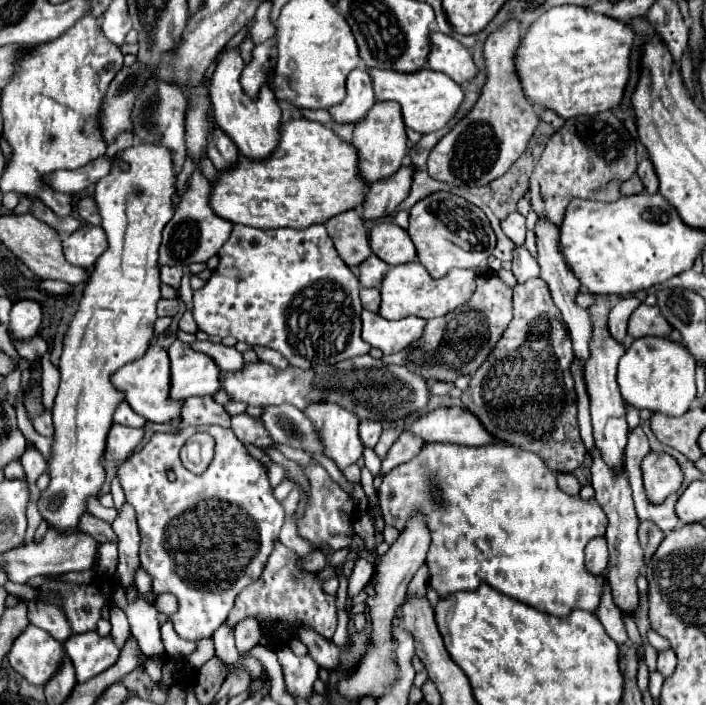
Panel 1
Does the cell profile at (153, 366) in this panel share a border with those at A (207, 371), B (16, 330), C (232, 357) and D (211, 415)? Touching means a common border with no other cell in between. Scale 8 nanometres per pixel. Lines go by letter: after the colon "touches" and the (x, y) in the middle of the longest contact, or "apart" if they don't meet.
A: touches (170, 379)
B: apart
C: apart
D: touches (181, 410)

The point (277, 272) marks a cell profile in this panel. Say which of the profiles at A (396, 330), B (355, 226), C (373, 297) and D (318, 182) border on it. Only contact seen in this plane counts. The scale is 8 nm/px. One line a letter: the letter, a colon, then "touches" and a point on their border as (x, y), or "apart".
A: touches (360, 330)
B: touches (334, 247)
C: touches (359, 298)
D: touches (278, 227)

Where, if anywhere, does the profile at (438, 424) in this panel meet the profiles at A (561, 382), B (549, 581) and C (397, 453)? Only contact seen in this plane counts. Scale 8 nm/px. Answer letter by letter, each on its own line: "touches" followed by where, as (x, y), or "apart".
A: touches (482, 424)
B: touches (463, 445)
C: touches (418, 436)

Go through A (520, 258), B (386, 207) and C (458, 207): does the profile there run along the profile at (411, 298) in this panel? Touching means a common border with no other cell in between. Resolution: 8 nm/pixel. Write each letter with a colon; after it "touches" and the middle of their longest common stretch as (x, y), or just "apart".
A: apart
B: apart
C: touches (445, 274)

